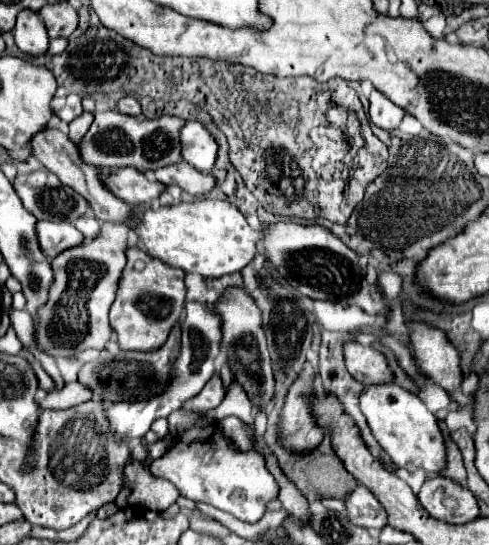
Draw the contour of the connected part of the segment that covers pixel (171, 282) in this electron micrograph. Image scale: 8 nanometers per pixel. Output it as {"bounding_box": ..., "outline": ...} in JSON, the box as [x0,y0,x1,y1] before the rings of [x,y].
{"bounding_box":[110,246,184,352],"outline":[[[130,246],[126,252],[128,264],[122,272],[122,284],[118,286],[116,300],[110,308],[110,326],[118,334],[118,344],[122,350],[154,352],[162,348],[162,342],[166,342],[170,330],[184,314],[184,272],[162,266],[162,262],[154,262],[154,258],[146,258],[138,246]]]}

